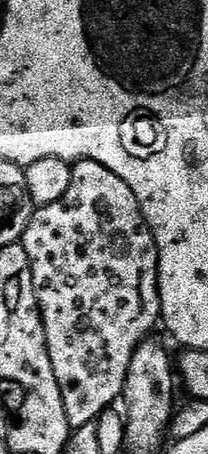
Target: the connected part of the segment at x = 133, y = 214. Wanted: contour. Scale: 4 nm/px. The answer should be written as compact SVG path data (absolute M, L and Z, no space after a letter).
M76 161L72 165L72 187L68 187L62 202L35 208L34 217L28 223L20 243L30 260L38 309L42 312L42 322L46 332L48 355L52 359L52 371L56 371L56 379L60 383L60 395L64 399L64 411L68 415L68 423L71 430L76 430L86 423L97 421L103 411L111 408L121 398L124 379L128 375L128 363L132 363L132 355L136 351L136 347L155 332L154 328L159 328L162 304L158 294L156 239L140 211L140 203L136 199L136 195L132 195L132 187L128 187L128 183L124 183L124 179L120 179L120 175L112 175L112 171L108 171L108 167L95 161Z

